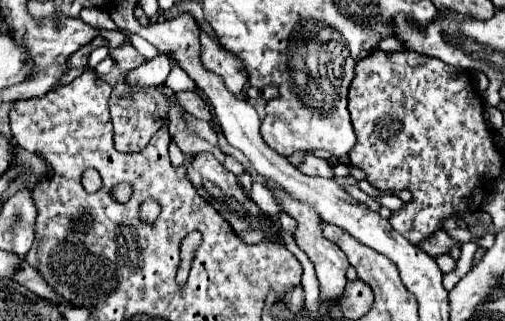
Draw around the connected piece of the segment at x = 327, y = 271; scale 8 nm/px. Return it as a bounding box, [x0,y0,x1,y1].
[279,191,349,305]

